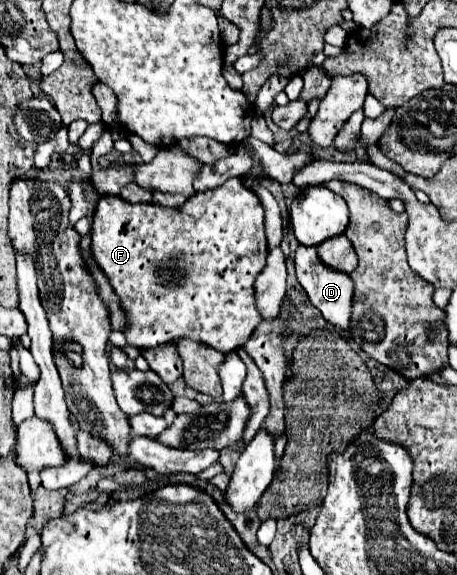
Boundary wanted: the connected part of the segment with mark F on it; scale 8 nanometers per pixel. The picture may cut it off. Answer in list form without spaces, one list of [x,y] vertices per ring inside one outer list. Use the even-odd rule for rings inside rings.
[[[229,178],[223,186],[219,186],[215,190],[193,194],[181,208],[163,208],[157,204],[131,204],[131,202],[123,200],[121,196],[101,196],[97,202],[95,216],[93,216],[91,252],[93,252],[95,262],[101,266],[101,270],[109,278],[111,286],[115,288],[117,296],[121,298],[121,306],[123,306],[127,320],[129,320],[129,328],[125,332],[125,338],[135,348],[155,348],[155,346],[163,346],[163,344],[173,344],[179,338],[191,338],[195,342],[201,342],[201,344],[207,344],[215,350],[219,350],[223,354],[237,350],[239,342],[243,342],[243,338],[249,338],[251,330],[255,330],[255,326],[259,326],[259,322],[263,320],[257,306],[255,306],[253,288],[255,288],[255,278],[259,276],[259,272],[265,266],[267,250],[269,248],[267,248],[265,230],[263,230],[263,206],[261,206],[259,198],[249,188],[245,188],[239,178]]]

